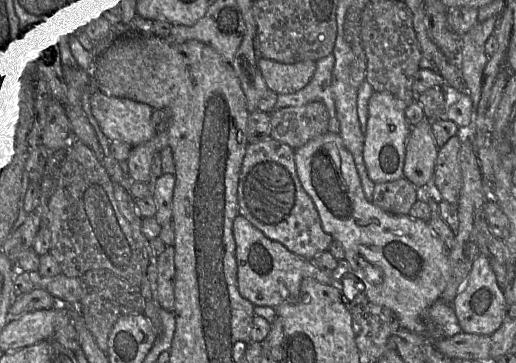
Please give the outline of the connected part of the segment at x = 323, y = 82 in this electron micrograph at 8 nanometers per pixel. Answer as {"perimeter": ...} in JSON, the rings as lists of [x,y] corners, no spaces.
{"perimeter":[[[333,53],[316,61],[315,71],[310,81],[294,93],[278,94],[274,109],[289,106],[302,106],[313,101],[322,102],[328,112],[327,131],[339,133],[339,121],[331,92],[332,70],[335,63]]]}

